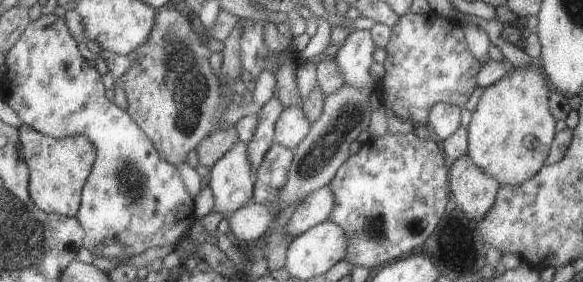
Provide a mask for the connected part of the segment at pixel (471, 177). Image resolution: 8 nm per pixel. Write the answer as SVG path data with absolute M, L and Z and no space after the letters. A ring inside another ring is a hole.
M468 153L451 164L450 182L456 204L476 222L490 210L501 187L498 179L479 169Z

